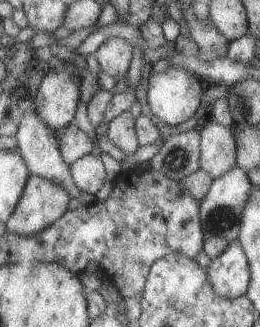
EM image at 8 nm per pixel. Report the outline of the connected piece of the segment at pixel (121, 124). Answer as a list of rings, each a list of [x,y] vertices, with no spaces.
[[[125,111],[109,122],[106,136],[126,154],[135,154],[142,145],[137,134],[135,116],[130,111]]]

